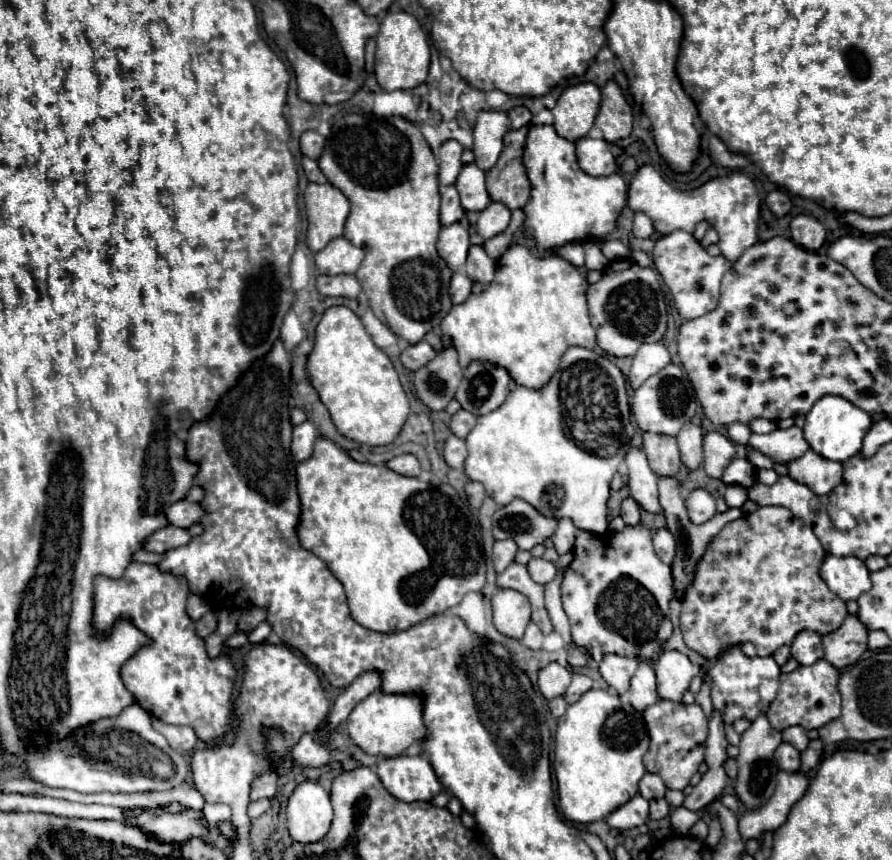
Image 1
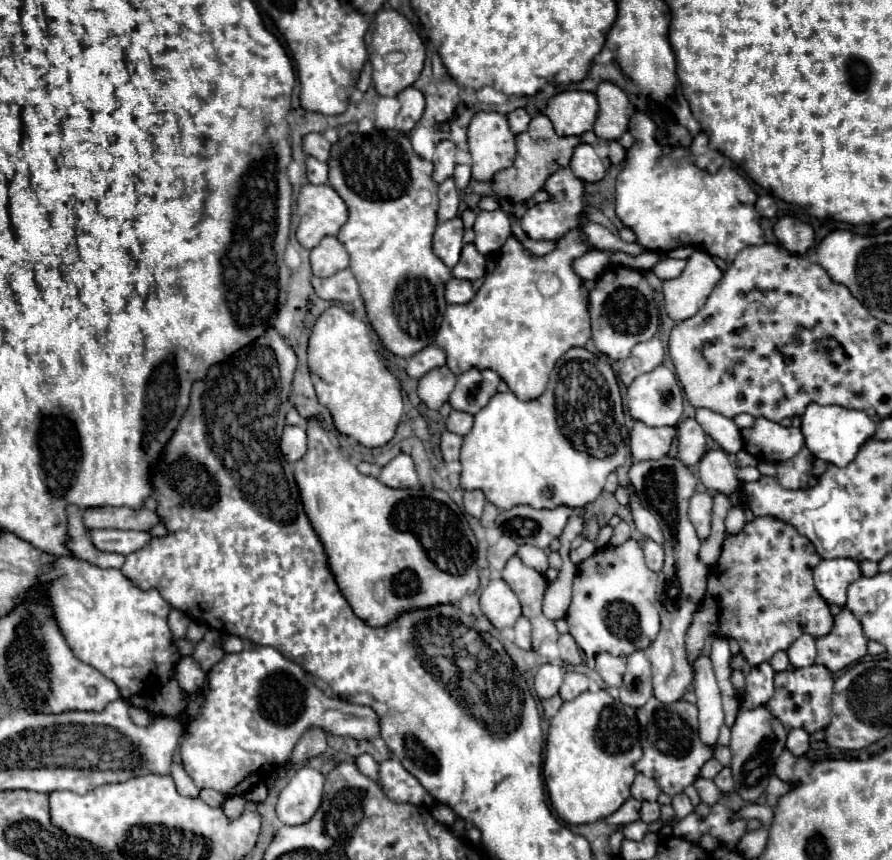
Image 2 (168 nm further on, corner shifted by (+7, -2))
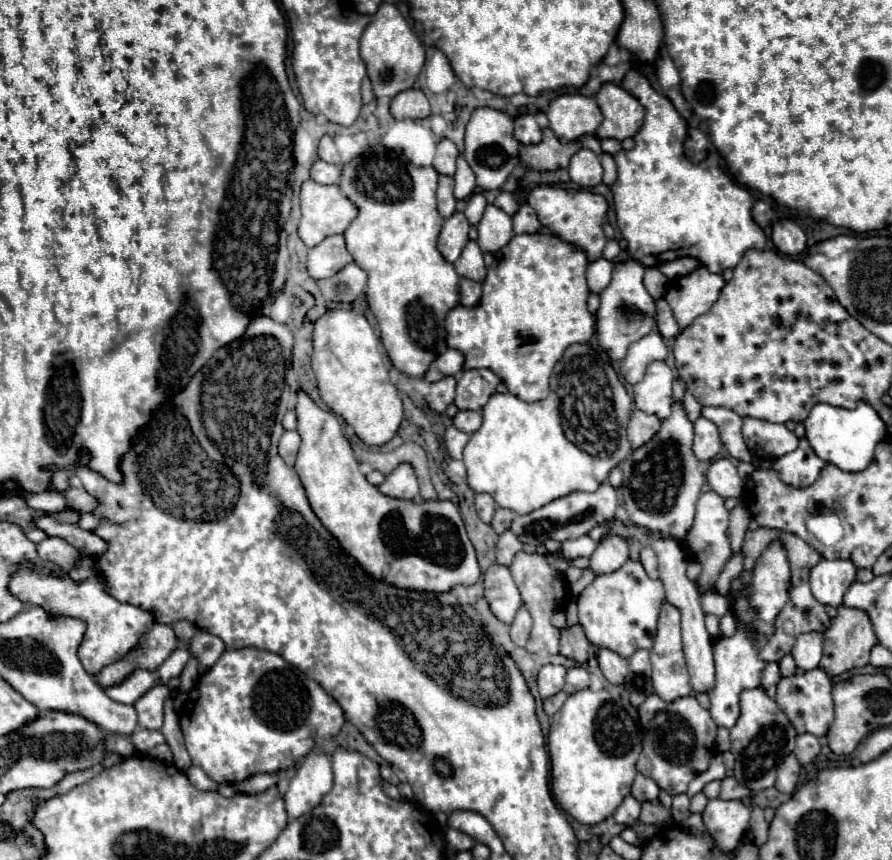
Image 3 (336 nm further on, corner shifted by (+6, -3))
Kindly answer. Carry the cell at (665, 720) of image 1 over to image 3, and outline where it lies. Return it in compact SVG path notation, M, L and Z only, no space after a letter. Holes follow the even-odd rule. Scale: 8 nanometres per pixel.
M653 693L639 705L639 719L643 725L643 751L637 761L637 771L653 777L669 795L685 793L687 783L707 771L715 751L717 725L709 711L695 697L681 697L667 703Z

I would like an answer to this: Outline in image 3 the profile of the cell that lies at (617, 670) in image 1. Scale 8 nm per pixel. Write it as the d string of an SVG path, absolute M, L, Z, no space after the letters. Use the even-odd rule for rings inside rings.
M599 649L597 659L599 659L599 667L609 683L619 685L625 681L627 671L629 671L629 661L625 657L613 653L611 649Z

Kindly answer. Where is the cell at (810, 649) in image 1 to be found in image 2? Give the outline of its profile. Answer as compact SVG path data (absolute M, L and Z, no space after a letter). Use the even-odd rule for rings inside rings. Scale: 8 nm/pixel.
M802 634L786 650L788 652L788 658L790 658L790 662L792 662L794 668L806 668L806 666L812 666L814 664L814 658L816 658L814 640L816 638L810 636L810 634Z

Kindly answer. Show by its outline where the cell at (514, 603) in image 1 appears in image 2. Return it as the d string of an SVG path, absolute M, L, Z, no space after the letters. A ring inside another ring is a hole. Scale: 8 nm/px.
M494 578L484 588L484 592L480 596L480 608L486 614L486 618L490 620L490 624L498 630L514 626L516 620L522 616L520 602L518 602L516 594L500 578Z

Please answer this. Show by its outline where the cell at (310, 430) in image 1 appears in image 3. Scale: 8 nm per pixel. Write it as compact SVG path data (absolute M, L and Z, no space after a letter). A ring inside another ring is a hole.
M285 431L281 441L279 441L279 457L289 465L293 467L295 463L295 457L297 457L297 451L299 451L299 433L297 431Z

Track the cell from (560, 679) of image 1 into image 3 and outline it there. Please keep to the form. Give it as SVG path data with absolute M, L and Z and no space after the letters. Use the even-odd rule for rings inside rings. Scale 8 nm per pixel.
M545 665L539 671L537 685L539 685L541 699L547 699L547 697L551 697L551 695L555 695L555 693L559 693L563 689L565 673L567 673L567 669L563 665Z

